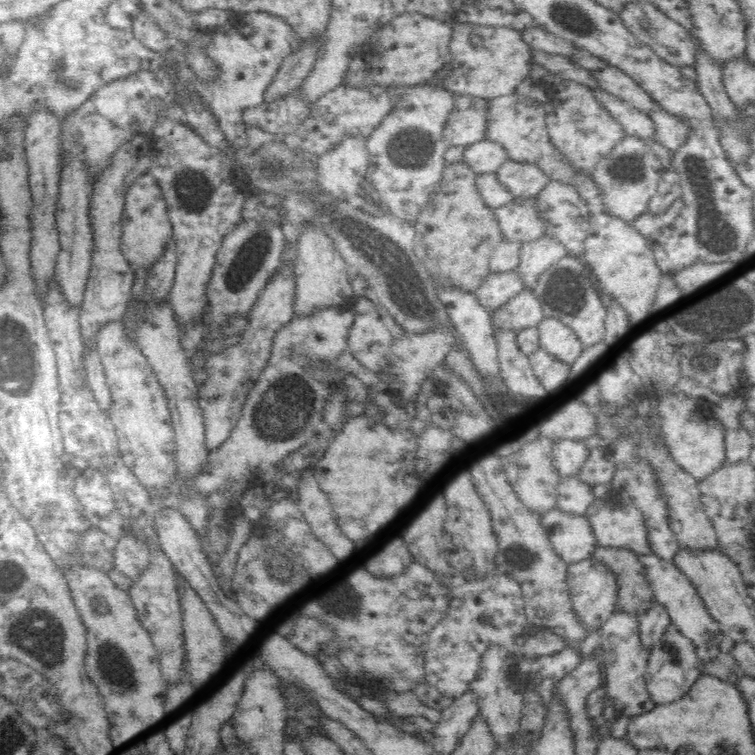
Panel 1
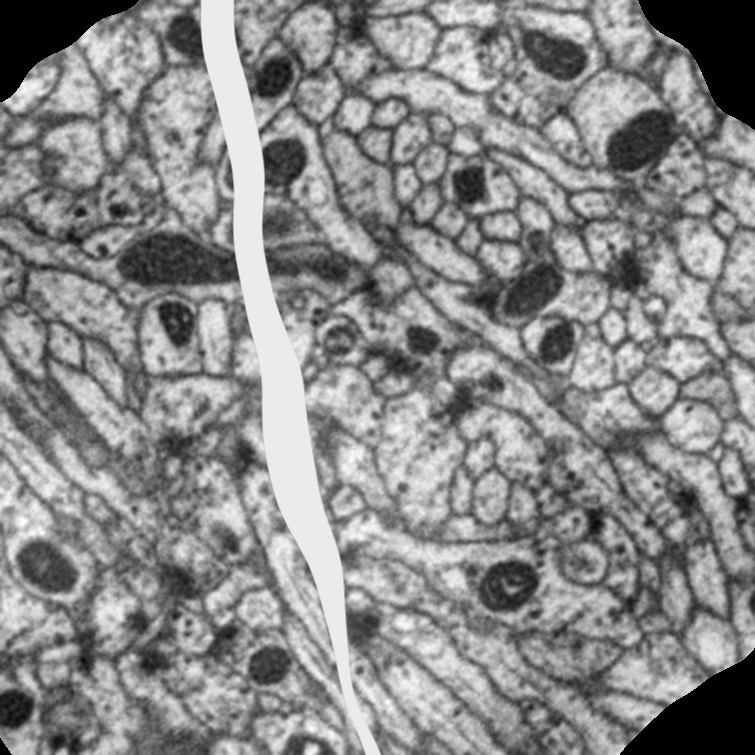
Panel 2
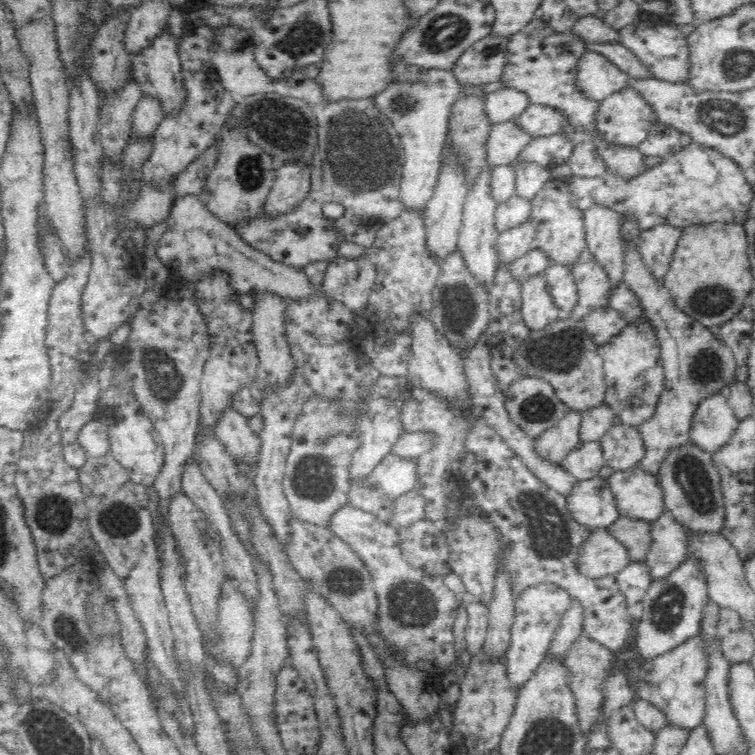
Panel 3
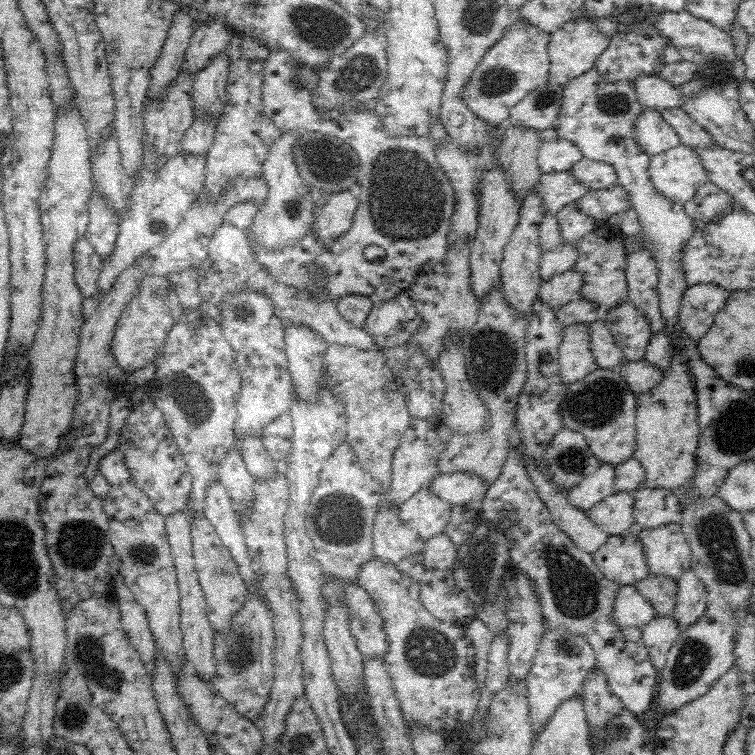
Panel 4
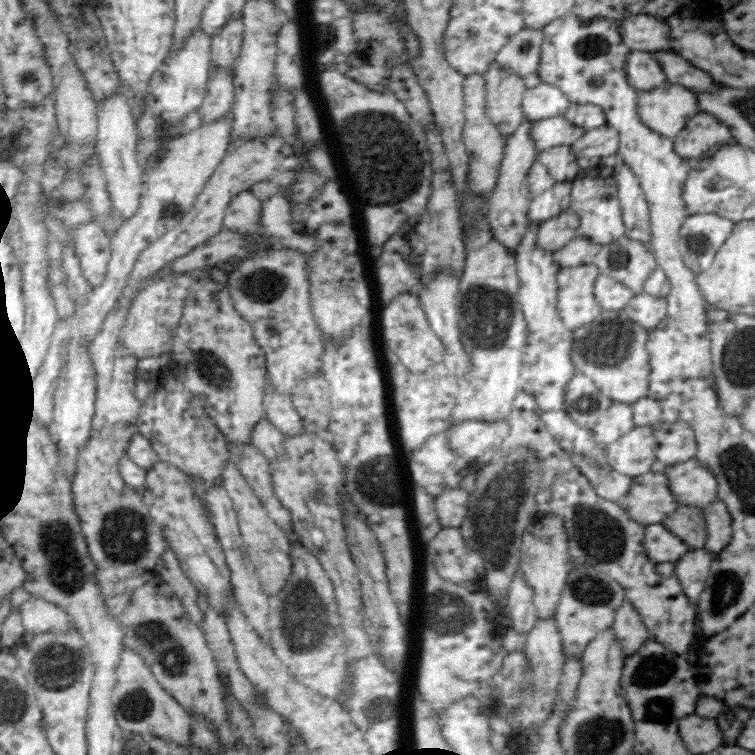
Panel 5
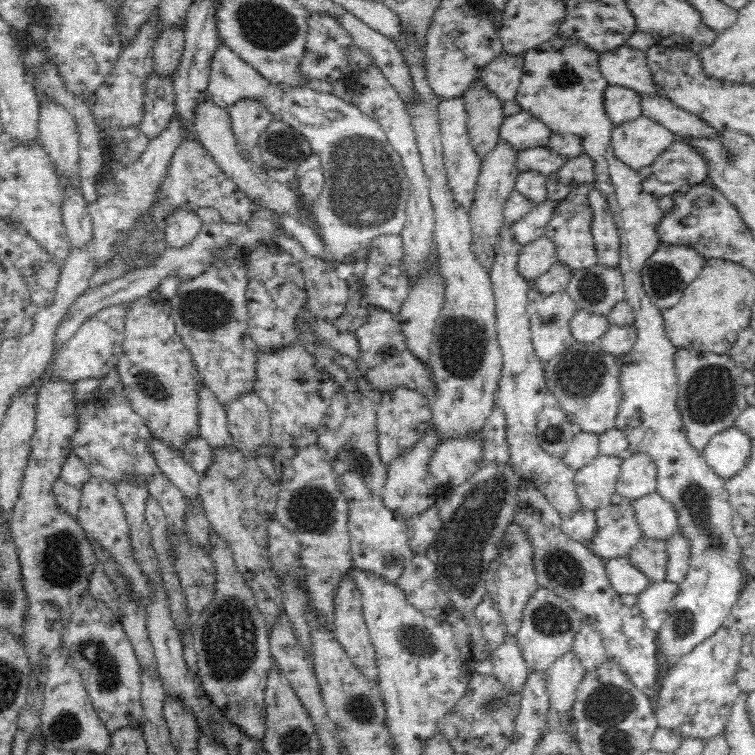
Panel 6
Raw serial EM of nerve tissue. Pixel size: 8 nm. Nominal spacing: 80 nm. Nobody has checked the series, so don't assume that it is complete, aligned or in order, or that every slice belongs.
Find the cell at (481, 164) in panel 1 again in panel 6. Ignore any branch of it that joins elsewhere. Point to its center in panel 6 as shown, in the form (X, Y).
(524, 131)

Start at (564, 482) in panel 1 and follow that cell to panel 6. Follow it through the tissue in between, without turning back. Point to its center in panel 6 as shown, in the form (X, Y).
(596, 483)

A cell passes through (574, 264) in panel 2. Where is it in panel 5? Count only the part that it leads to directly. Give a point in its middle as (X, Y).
(646, 310)

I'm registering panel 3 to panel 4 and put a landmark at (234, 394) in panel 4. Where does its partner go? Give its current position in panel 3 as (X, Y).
(200, 357)

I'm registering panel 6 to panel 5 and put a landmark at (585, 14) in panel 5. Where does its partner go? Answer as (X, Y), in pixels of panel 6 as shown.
(560, 47)

